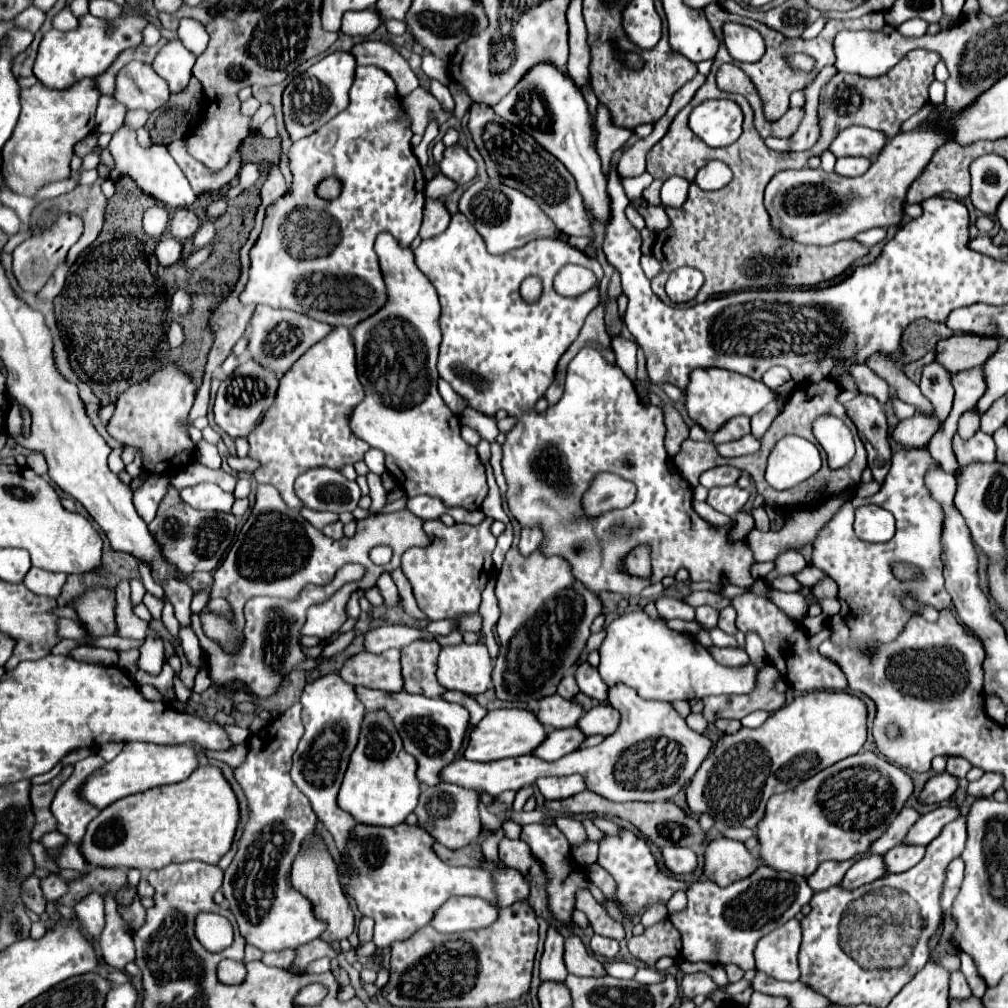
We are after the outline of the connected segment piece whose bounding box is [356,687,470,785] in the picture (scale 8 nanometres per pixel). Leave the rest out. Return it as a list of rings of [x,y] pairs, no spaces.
[[[356,687],[358,699],[364,703],[368,711],[384,707],[392,719],[394,725],[404,741],[404,749],[416,757],[418,761],[418,779],[426,785],[436,785],[440,783],[440,771],[452,763],[458,757],[458,751],[462,749],[464,737],[470,729],[470,713],[456,705],[448,703],[444,699],[428,699],[424,695],[410,695],[410,693],[386,693],[386,691],[376,691],[376,689],[366,689],[366,687]]]

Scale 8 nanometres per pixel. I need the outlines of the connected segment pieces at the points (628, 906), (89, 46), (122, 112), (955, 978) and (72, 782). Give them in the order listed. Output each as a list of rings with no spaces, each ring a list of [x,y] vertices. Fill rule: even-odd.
[[[620,829],[618,835],[604,835],[598,841],[598,847],[600,847],[598,863],[616,881],[616,895],[614,895],[612,901],[618,903],[622,915],[634,917],[640,911],[646,911],[656,903],[666,903],[676,891],[686,891],[688,889],[686,881],[680,881],[680,879],[660,871],[648,843],[644,839],[640,839],[640,837],[636,837],[628,829]]]
[[[86,15],[80,19],[80,27],[76,31],[50,29],[38,47],[34,75],[38,77],[38,81],[44,87],[58,89],[58,91],[72,87],[74,83],[78,83],[84,77],[96,77],[100,73],[104,73],[124,49],[140,45],[144,25],[146,25],[146,19],[134,17],[134,15],[122,15],[114,21]],[[110,25],[114,27],[114,33],[108,35]]]
[[[101,95],[100,103],[98,103],[98,111],[96,111],[96,127],[102,133],[114,133],[124,117],[126,117],[126,107],[122,103],[116,103],[116,99],[110,95]]]
[[[962,971],[958,973],[952,973],[950,977],[950,999],[968,999],[970,993],[970,987],[962,975]]]
[[[90,755],[78,761],[74,765],[74,773],[60,785],[52,801],[50,811],[58,821],[58,831],[70,837],[68,843],[78,843],[84,837],[88,823],[100,813],[98,807],[92,807],[84,803],[84,799],[80,799],[80,787],[84,785],[84,779],[92,775],[92,771],[100,769],[104,763],[106,761],[100,755]]]

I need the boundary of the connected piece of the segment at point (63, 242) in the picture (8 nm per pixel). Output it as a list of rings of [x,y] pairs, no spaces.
[[[60,213],[56,217],[56,223],[52,223],[50,229],[44,229],[42,233],[32,235],[22,245],[18,245],[12,253],[12,257],[14,257],[14,275],[20,283],[20,287],[26,291],[40,291],[44,287],[44,283],[48,281],[48,277],[52,275],[52,271],[56,269],[56,265],[60,263],[60,259],[64,259],[68,249],[78,241],[82,231],[84,231],[84,225],[78,215]]]

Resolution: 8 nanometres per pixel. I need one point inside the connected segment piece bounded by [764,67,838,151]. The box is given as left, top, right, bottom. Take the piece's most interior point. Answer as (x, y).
(809, 131)

